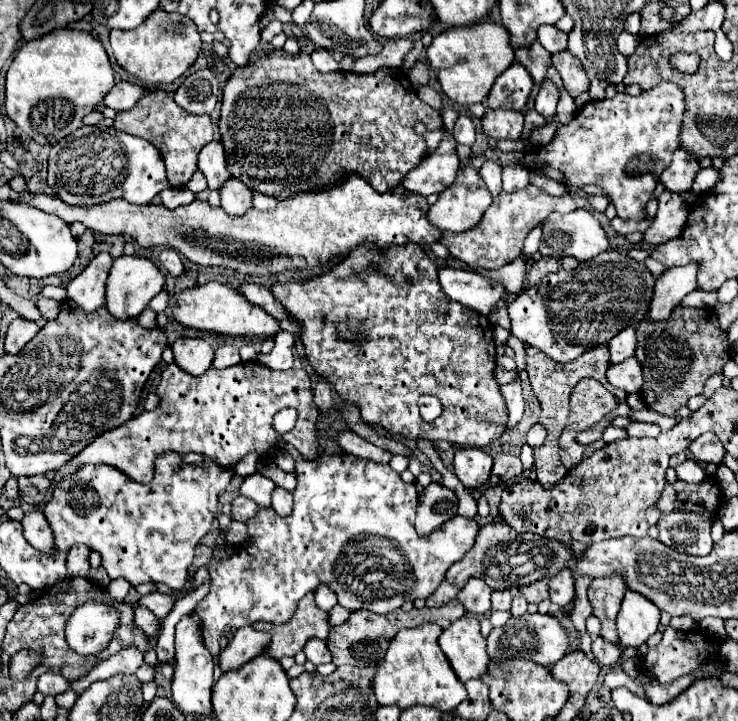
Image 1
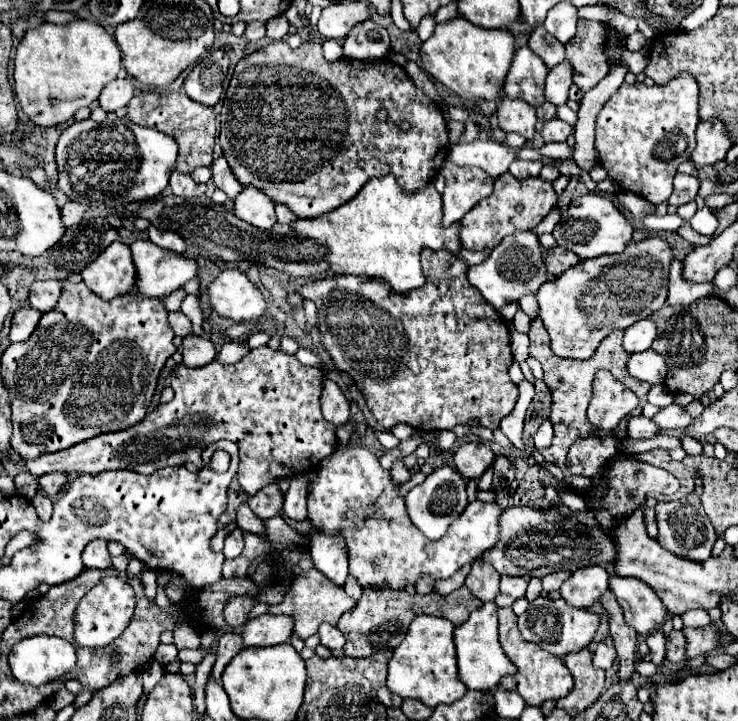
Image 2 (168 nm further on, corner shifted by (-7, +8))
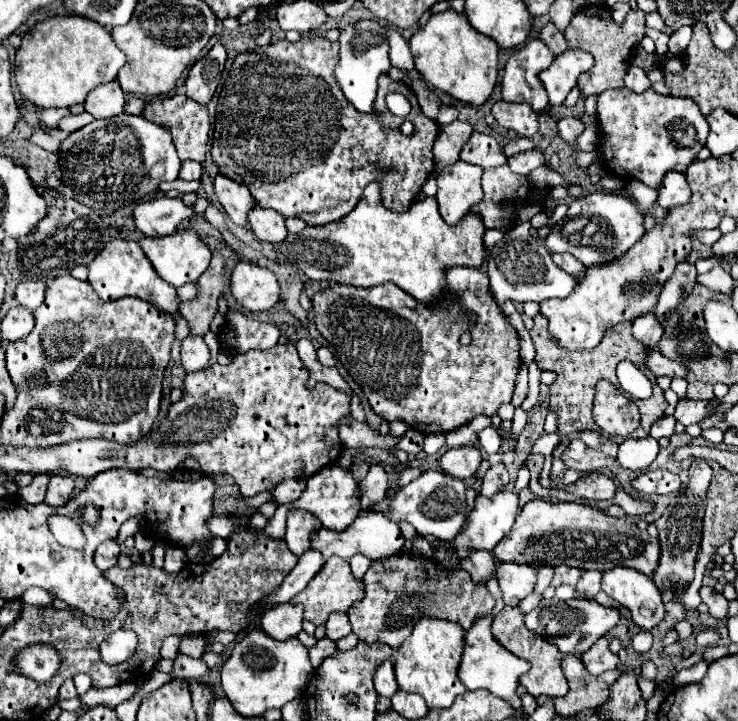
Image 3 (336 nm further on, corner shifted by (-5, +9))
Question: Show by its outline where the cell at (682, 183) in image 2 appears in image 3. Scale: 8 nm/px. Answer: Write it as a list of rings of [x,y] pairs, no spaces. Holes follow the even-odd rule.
[[[671,171],[669,175],[665,175],[657,193],[659,193],[657,203],[667,211],[677,205],[685,205],[691,199],[691,191],[689,191],[685,173],[677,173],[677,171]]]

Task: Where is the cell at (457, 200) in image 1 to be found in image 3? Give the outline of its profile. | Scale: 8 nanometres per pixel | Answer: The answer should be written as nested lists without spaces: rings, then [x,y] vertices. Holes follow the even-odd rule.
[[[457,161],[439,171],[439,189],[435,199],[439,201],[439,213],[445,223],[455,225],[465,213],[469,213],[469,207],[473,207],[473,203],[481,201],[481,175],[481,167],[463,161]]]

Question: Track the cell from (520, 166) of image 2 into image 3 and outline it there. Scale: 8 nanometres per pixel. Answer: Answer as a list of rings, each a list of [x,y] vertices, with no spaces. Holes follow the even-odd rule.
[[[533,149],[533,151],[525,151],[525,153],[517,153],[517,155],[509,157],[507,165],[517,175],[529,175],[539,165],[545,165],[545,157],[539,149]]]

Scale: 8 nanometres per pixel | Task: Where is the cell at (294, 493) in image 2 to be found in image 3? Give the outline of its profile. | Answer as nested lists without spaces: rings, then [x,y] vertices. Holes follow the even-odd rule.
[[[291,507],[287,513],[287,535],[285,535],[285,543],[287,543],[289,551],[293,555],[301,557],[309,549],[309,531],[313,531],[317,527],[321,527],[321,523],[317,523],[317,519],[313,519],[313,515]]]

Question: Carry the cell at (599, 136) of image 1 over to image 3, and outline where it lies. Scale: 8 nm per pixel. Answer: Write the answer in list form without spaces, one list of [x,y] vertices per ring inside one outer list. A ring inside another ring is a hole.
[[[627,87],[603,91],[597,101],[597,121],[599,121],[599,131],[601,131],[597,157],[601,165],[605,165],[607,171],[615,177],[639,179],[653,189],[659,189],[663,177],[669,171],[683,173],[689,167],[689,163],[695,159],[695,155],[705,147],[705,139],[709,133],[709,125],[693,99],[659,95],[653,89],[647,89],[643,93],[629,91]]]

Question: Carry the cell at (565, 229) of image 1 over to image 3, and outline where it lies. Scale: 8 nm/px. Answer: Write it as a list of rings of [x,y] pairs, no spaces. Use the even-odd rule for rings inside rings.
[[[597,191],[571,201],[565,219],[561,223],[555,223],[551,227],[551,233],[545,237],[545,247],[551,253],[567,251],[575,255],[585,267],[589,267],[593,263],[605,263],[609,259],[621,257],[643,235],[643,215],[631,199],[615,193]]]

